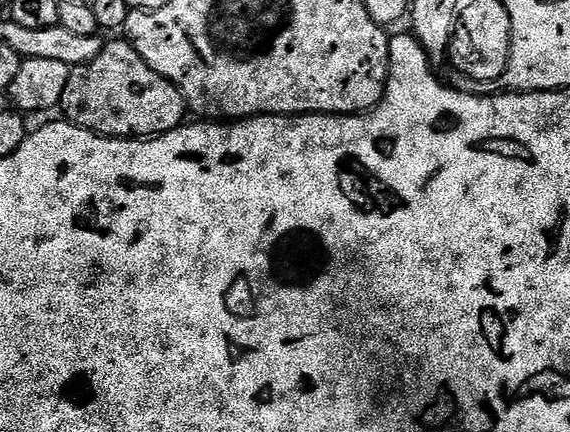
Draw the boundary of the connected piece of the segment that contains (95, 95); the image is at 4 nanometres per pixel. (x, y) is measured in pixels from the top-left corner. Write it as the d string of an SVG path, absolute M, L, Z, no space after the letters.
M110 39L103 44L96 59L71 68L60 106L61 112L66 112L63 113L65 120L89 133L115 139L161 137L179 128L188 117L182 92L151 69L129 40L114 40L118 39Z

